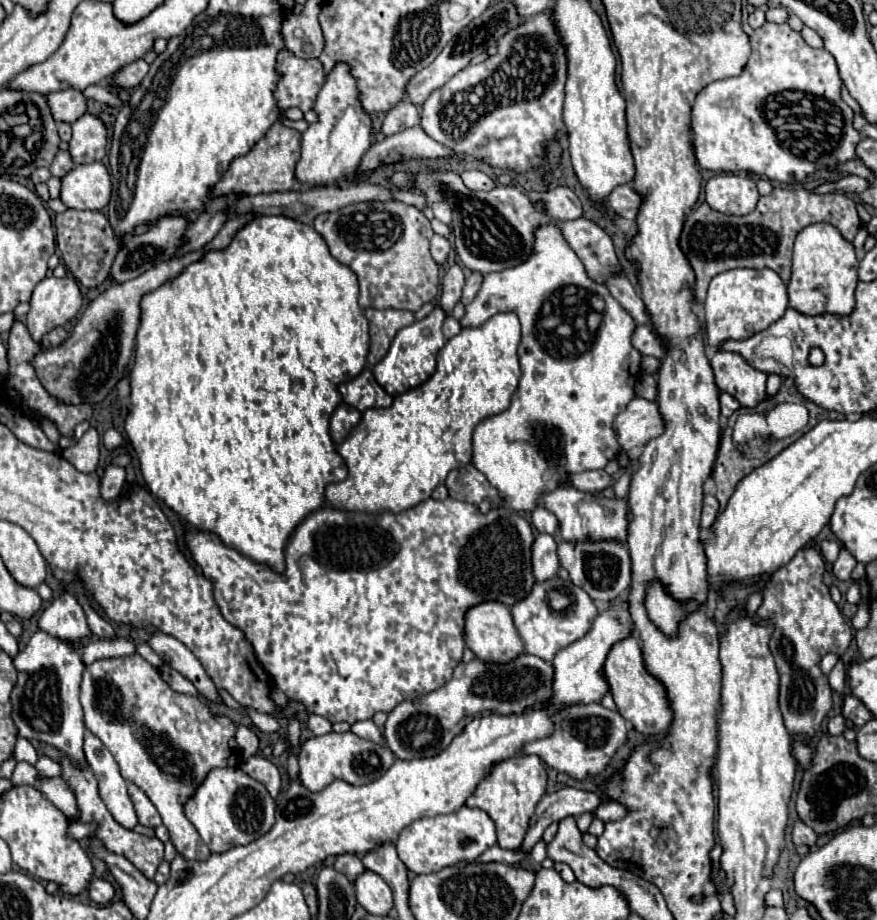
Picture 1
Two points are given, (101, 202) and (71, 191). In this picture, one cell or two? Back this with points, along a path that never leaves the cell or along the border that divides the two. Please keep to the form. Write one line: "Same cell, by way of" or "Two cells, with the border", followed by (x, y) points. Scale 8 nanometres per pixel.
Same cell, by way of (88, 195)

